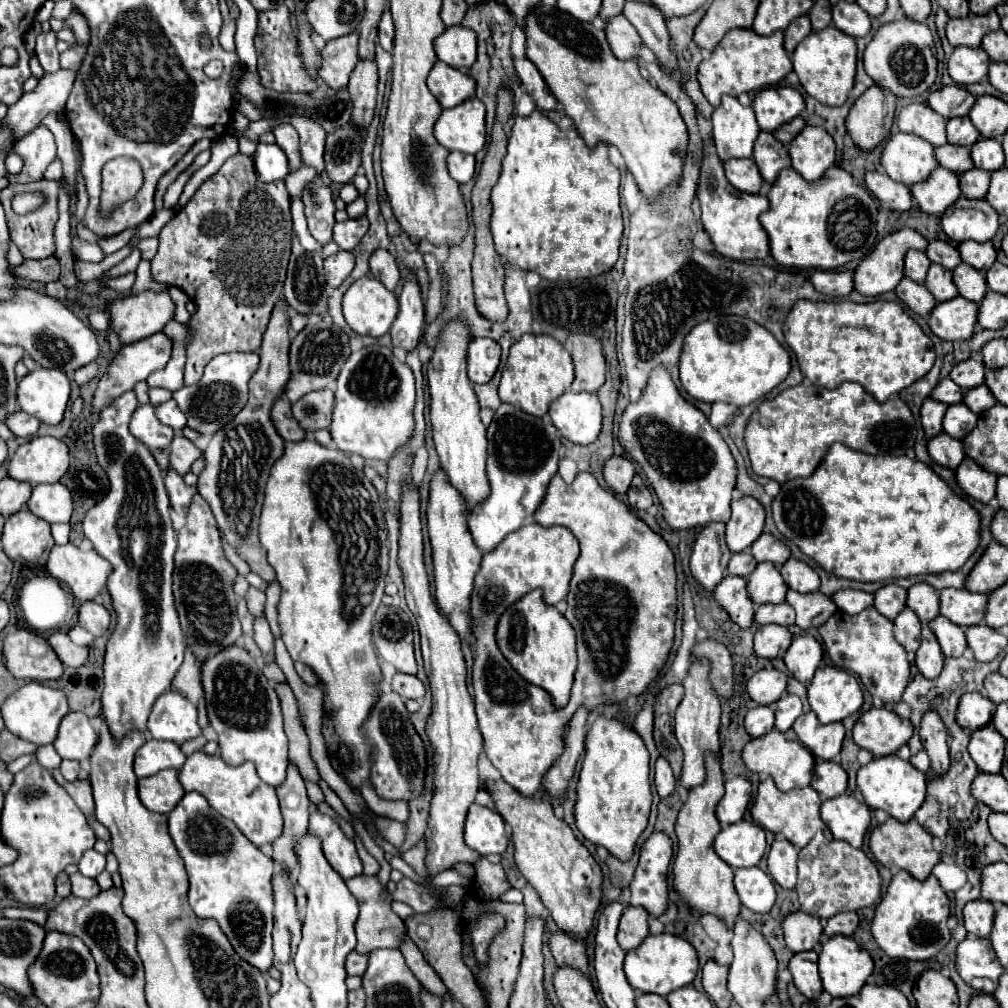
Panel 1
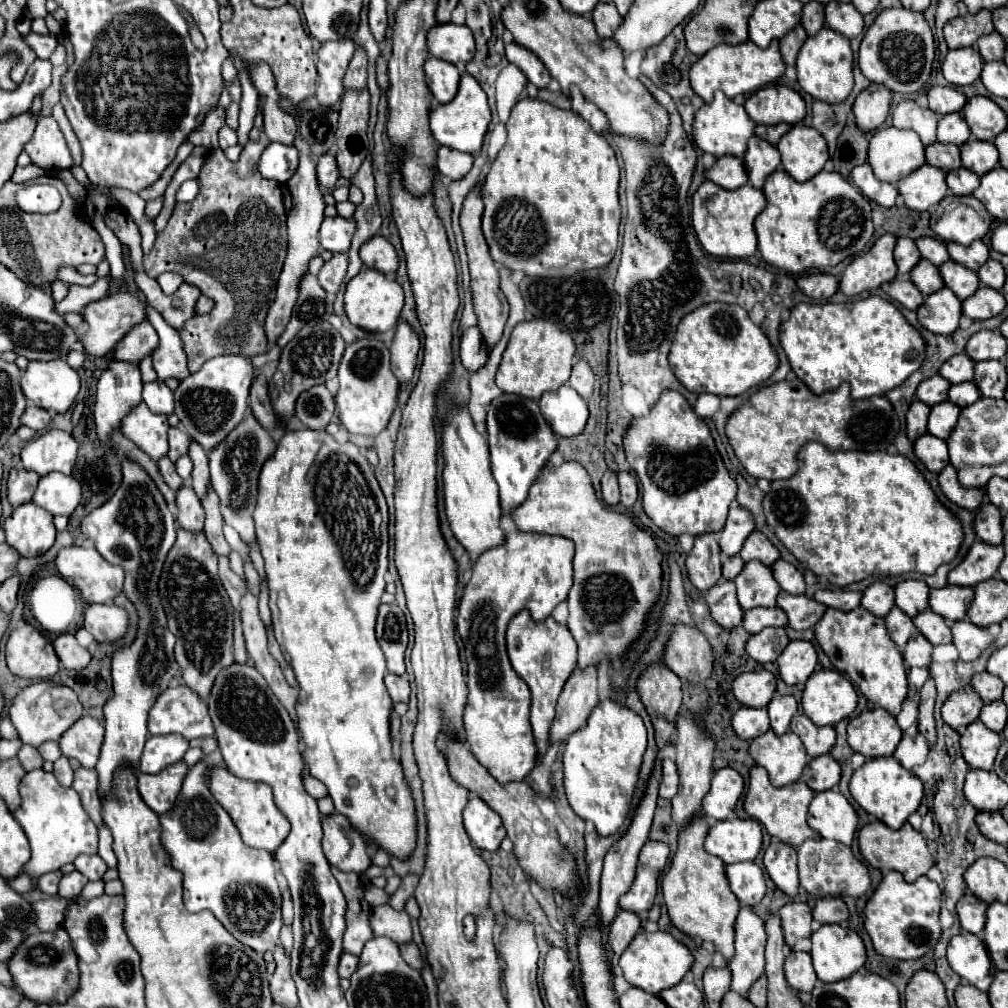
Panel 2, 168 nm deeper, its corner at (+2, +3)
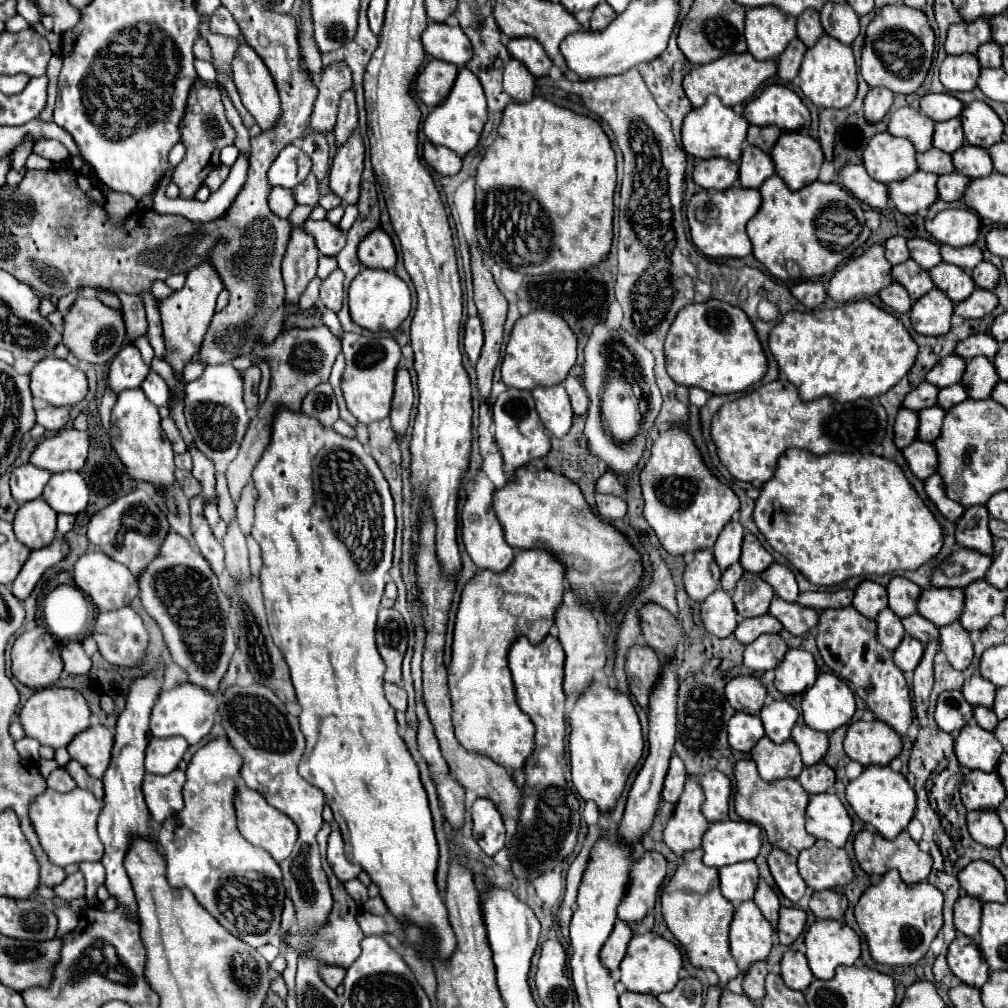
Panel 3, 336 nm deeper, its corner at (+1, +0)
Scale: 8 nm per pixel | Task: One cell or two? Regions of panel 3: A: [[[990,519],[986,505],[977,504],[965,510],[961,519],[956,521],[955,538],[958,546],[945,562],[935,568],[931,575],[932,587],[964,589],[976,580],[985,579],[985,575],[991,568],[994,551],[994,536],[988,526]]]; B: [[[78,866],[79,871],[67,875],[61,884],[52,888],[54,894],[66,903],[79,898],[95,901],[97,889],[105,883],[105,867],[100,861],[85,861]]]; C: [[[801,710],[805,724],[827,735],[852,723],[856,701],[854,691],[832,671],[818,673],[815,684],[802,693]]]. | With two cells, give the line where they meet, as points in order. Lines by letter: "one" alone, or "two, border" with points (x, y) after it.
A: two, border (958, 546), (970, 547), (973, 550), (991, 555)
B: two, border (79, 870), (85, 881), (86, 897)
C: one

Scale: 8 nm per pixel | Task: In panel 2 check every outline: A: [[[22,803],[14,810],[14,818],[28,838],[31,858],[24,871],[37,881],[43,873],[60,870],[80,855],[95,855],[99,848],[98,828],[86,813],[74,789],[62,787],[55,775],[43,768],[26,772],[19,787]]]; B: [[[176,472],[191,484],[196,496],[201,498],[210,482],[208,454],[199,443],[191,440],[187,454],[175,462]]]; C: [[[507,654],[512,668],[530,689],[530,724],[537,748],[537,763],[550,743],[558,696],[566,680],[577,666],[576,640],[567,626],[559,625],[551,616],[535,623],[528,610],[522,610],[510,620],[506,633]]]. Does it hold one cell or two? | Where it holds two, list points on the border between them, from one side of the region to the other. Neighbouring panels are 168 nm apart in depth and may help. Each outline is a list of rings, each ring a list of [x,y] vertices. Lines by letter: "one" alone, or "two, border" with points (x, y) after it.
A: one
B: two, border (187, 453), (192, 463), (188, 482)
C: one

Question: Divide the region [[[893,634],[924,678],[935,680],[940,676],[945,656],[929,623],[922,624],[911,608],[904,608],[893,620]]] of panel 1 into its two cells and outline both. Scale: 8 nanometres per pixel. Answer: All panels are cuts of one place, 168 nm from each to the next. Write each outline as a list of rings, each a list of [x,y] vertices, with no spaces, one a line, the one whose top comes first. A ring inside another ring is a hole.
[[[904,608],[893,620],[893,634],[906,649],[911,664],[914,664],[917,648],[921,645],[921,625],[921,621],[911,608]]]
[[[923,623],[921,625],[921,645],[916,651],[914,668],[918,668],[924,678],[935,680],[942,673],[944,660],[942,647],[932,628],[929,623]]]

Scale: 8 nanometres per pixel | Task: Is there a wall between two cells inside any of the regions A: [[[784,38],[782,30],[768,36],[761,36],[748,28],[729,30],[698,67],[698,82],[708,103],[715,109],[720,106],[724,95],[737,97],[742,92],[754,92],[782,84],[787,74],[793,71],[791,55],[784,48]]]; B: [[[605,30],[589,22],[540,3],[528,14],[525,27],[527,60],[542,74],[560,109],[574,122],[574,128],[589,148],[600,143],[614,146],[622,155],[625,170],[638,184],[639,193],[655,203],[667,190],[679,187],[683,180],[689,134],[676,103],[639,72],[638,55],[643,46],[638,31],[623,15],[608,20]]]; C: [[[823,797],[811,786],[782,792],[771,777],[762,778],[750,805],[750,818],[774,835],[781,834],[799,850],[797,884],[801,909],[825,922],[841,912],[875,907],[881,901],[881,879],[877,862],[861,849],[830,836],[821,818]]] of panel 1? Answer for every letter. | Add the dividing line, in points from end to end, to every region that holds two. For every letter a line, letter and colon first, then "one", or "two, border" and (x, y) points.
A: one
B: two, border (605, 30), (605, 37), (614, 55), (622, 60), (634, 59), (637, 61)
C: two, border (829, 836), (822, 832), (817, 832), (799, 851)

